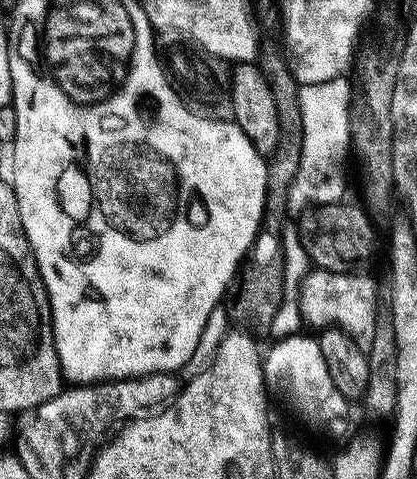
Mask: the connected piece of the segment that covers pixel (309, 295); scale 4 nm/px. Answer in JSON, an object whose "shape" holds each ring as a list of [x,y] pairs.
{"shape":[[[310,270],[305,273],[301,282],[299,303],[301,305],[301,319],[318,330],[341,329],[350,336],[362,349],[368,349],[375,338],[377,329],[377,288],[369,276],[356,276],[356,271],[323,272]]]}

